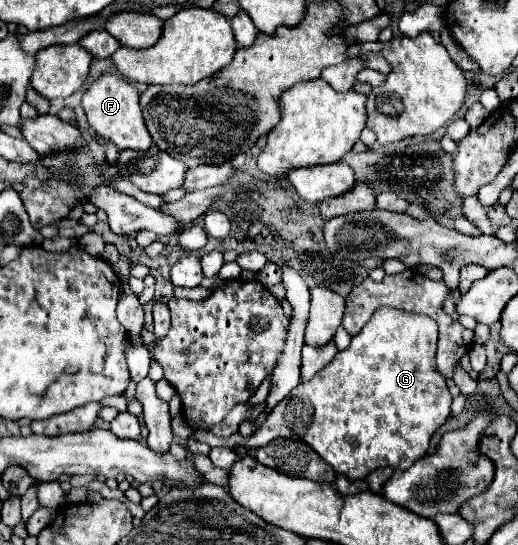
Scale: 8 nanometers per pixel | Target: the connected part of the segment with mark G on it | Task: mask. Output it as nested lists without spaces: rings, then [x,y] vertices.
[[[380,307],[362,327],[362,331],[352,337],[350,347],[336,353],[336,357],[322,371],[318,371],[310,383],[300,383],[296,389],[292,389],[292,395],[278,403],[278,407],[252,437],[240,437],[234,433],[230,435],[230,441],[234,445],[244,443],[244,447],[254,449],[270,443],[276,437],[292,435],[308,443],[326,463],[332,463],[336,473],[342,473],[352,481],[364,479],[378,467],[390,465],[394,469],[408,469],[428,453],[430,437],[450,417],[452,395],[446,387],[444,375],[440,375],[434,365],[436,341],[436,321],[424,315]]]

